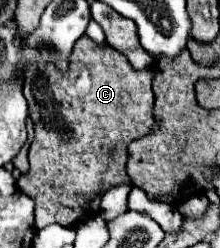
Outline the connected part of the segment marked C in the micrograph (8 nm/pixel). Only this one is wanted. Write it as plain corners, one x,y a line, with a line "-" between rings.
84,35
74,45
68,73
60,73
46,53
42,59
36,61
36,65
26,71
24,97
28,101
30,117
36,127
36,137
28,153
30,171
22,175
16,183
22,193
36,201
38,229
56,221
62,225
76,225
88,217
94,217
100,211
100,197
108,189
120,183
132,183
126,173
126,147
130,141
150,133
150,129
154,127
154,93
150,87
152,77
152,69
134,71
134,67
122,53
118,53
110,45
96,45
88,35

